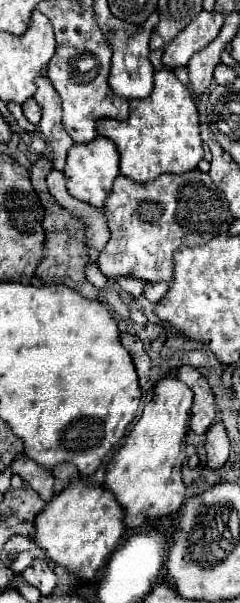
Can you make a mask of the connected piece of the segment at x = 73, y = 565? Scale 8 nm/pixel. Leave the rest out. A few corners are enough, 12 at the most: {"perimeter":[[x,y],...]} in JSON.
{"perimeter":[[79,477],[35,517],[49,561],[91,581],[125,533],[111,491]]}

